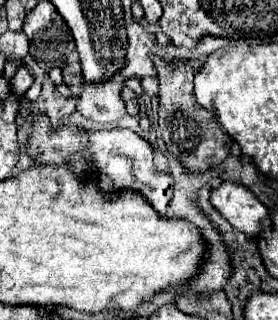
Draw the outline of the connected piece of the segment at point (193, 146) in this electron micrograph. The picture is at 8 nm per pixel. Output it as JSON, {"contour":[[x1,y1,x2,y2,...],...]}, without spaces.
{"contour":[[150,54,154,60,158,80,160,80,160,106,158,106,158,124,162,132,162,140,170,154,174,154,182,164,190,170,208,170,216,164,220,164,228,154,232,140,230,136,220,128,220,122,216,120,214,112,208,112,206,108,200,108,194,96,194,74,198,68,194,68,186,60,174,60,166,62,158,58,156,54]]}

